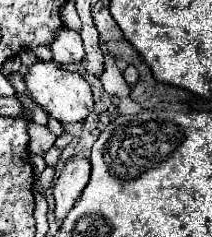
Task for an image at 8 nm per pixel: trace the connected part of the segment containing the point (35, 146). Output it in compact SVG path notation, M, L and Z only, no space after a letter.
M28 121L28 134L30 136L29 150L36 155L39 155L41 151L46 153L54 146L55 135L47 127L43 127L35 121Z

